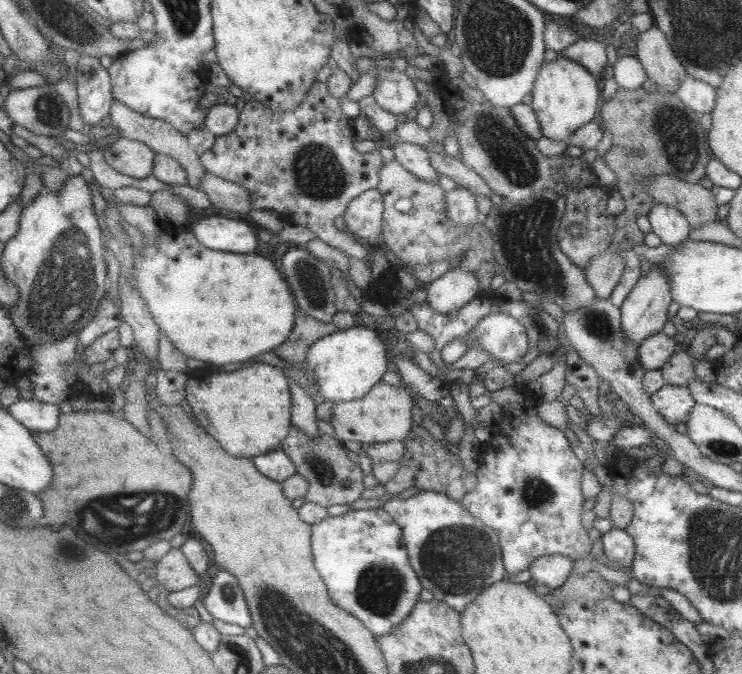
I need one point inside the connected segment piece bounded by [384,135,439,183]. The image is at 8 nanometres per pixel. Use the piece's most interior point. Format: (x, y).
(415, 158)

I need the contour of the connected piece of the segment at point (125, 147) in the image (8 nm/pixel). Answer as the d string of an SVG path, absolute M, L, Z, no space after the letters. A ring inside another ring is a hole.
M121 136L102 151L105 161L122 174L140 179L152 175L155 152L139 140Z

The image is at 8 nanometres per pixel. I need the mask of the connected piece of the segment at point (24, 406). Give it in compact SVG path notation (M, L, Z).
M18 399L6 408L9 413L31 432L50 432L58 426L63 411L59 405L38 399Z

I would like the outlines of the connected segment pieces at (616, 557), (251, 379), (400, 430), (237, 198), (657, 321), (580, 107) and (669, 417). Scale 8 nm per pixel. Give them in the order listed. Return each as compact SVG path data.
M612 527L602 536L605 555L610 562L630 568L636 554L634 539L622 528Z
M254 364L234 372L190 378L186 398L205 432L236 457L258 456L280 448L292 426L289 378L270 364Z
M380 381L378 384L374 384L374 388L363 398L348 402L339 401L333 406L333 412L329 418L332 427L334 427L336 439L342 442L354 441L362 444L390 441L403 442L408 437L408 434L410 434L415 424L412 420L412 406L416 403L413 397L413 394L405 385L399 388L383 384L383 382Z
M204 172L200 190L211 200L214 210L223 213L226 210L248 214L252 209L251 196L241 184L224 180L219 176Z
M653 264L649 273L639 278L633 290L628 293L626 300L622 303L621 325L627 340L641 344L648 336L662 332L666 321L669 320L666 314L672 301L671 287L663 268L658 268L656 264Z
M563 56L542 63L533 88L531 107L536 113L543 136L569 145L570 137L576 129L594 120L598 114L602 79L588 72L581 64Z
M666 384L651 396L652 404L663 418L676 426L686 423L688 414L695 406L694 398L688 387Z

